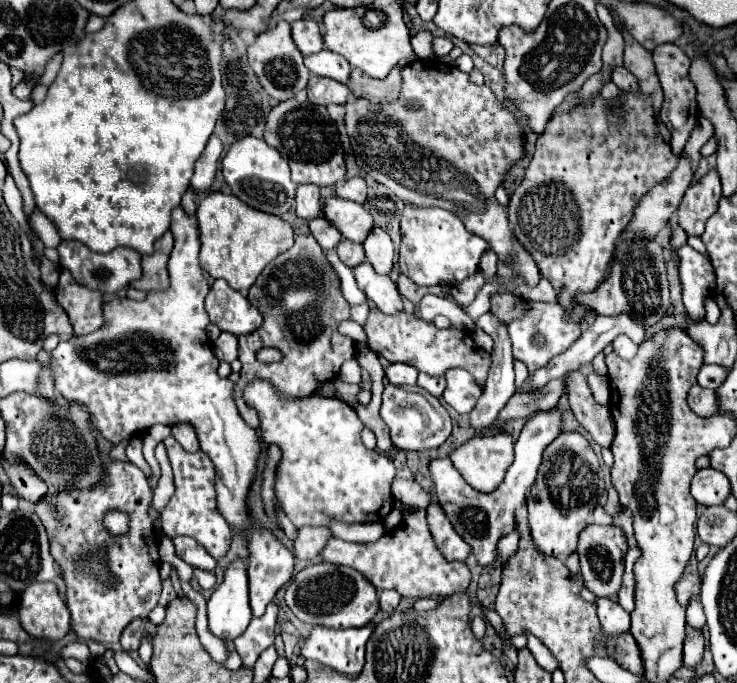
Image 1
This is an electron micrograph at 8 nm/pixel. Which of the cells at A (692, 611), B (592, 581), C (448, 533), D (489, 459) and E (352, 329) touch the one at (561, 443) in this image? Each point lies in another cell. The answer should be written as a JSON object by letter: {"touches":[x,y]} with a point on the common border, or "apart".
{"A":"apart","B":{"touches":[578,536]},"C":"apart","D":"apart","E":"apart"}

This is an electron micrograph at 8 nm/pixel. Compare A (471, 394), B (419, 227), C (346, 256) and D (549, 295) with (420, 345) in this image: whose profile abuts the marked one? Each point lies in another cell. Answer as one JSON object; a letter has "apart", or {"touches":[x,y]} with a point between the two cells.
{"A":{"touches":[467,371]},"B":"apart","C":"apart","D":"apart"}

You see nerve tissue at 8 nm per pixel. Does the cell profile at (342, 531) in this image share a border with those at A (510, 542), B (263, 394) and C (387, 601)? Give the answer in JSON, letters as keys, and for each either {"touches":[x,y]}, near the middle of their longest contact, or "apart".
{"A":"apart","B":{"touches":[352,522]},"C":"apart"}

